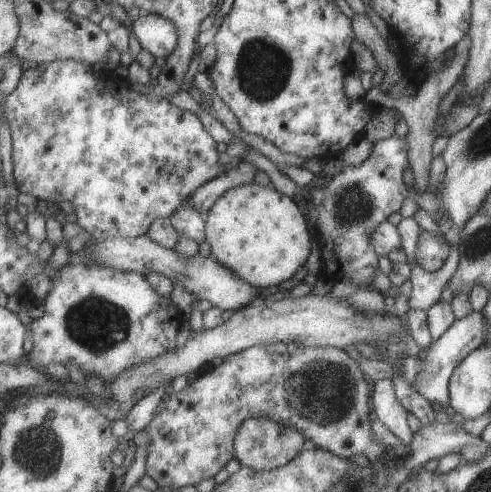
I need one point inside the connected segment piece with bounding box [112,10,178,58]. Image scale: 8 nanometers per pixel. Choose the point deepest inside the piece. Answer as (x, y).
(158, 35)

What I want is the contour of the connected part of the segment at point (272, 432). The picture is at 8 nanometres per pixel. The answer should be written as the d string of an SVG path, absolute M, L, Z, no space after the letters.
M252 417L246 419L239 427L233 442L234 456L241 462L242 466L254 470L272 470L284 466L301 453L309 444L301 435L290 427L272 422L266 417Z

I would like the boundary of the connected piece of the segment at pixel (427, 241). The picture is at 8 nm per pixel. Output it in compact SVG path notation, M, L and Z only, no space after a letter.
M420 228L415 258L426 272L433 273L442 268L450 251L451 246L443 236Z

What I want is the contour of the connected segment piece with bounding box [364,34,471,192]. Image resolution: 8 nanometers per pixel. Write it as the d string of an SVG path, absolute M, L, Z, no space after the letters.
M466 34L464 38L461 38L455 45L456 55L454 58L448 59L444 62L445 67L428 76L424 82L421 82L420 90L413 97L404 95L399 98L394 96L384 95L380 88L376 87L372 90L368 90L365 94L364 101L371 107L378 107L384 110L395 109L406 121L409 126L409 133L405 136L407 144L406 154L410 168L413 170L415 176L415 184L419 191L424 192L429 185L429 172L431 169L432 156L432 144L437 138L437 132L435 131L435 123L438 117L438 106L442 102L442 98L450 92L450 88L458 82L461 77L464 65L469 57L469 50L471 49L471 36Z

